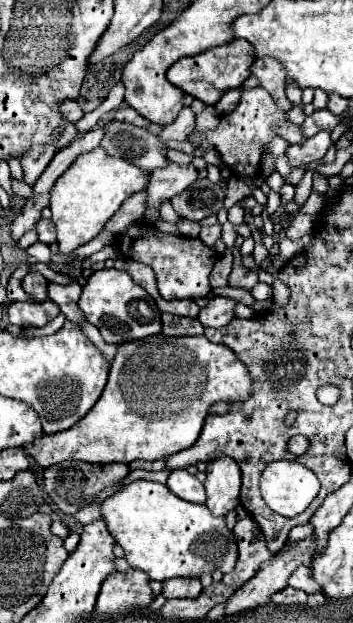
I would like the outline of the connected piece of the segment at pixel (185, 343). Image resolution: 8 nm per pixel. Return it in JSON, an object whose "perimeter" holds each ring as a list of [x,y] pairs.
{"perimeter":[[[152,335],[144,341],[130,341],[118,347],[118,353],[110,367],[110,377],[104,387],[96,409],[68,433],[56,437],[40,437],[36,445],[26,445],[26,451],[36,459],[40,467],[50,467],[66,459],[78,459],[88,463],[132,463],[134,459],[164,459],[182,449],[188,449],[200,437],[208,409],[218,403],[246,401],[252,393],[252,379],[248,367],[236,357],[224,343],[212,343],[206,335],[200,337],[164,337]]]}

